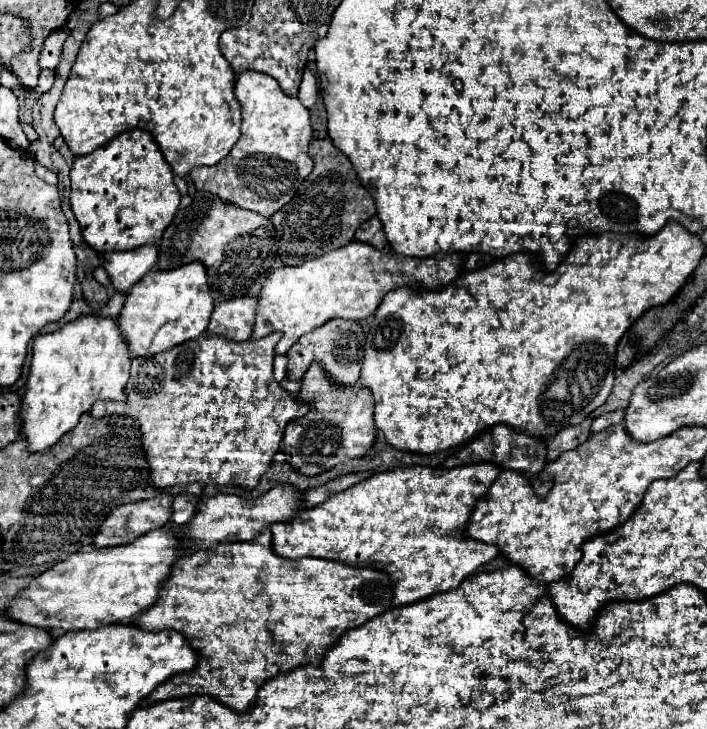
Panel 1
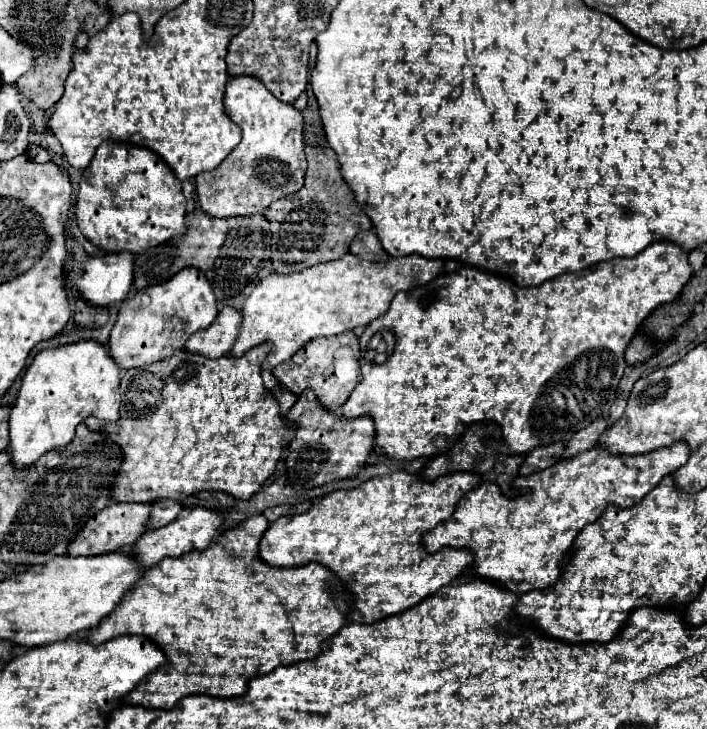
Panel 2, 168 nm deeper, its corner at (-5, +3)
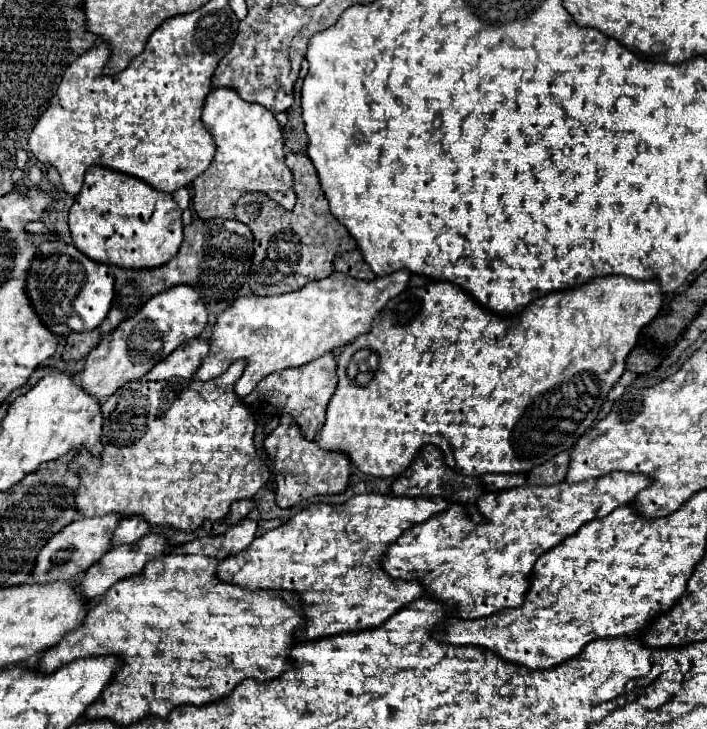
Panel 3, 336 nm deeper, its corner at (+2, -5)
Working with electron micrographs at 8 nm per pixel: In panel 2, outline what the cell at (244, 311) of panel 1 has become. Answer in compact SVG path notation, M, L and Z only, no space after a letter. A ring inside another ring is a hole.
M223 308L219 312L217 320L209 328L195 332L195 336L191 336L191 340L187 340L185 350L213 358L213 360L221 358L221 356L229 354L231 346L235 344L239 324L241 324L239 310Z

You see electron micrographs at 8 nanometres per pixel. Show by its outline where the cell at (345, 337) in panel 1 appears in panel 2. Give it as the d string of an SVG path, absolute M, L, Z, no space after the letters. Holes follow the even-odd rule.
M353 332L315 338L311 344L307 344L307 348L301 348L295 356L291 356L291 360L279 364L279 368L273 368L273 376L295 396L299 396L305 388L311 388L317 396L317 402L325 410L337 412L353 392L355 384L359 384L359 340Z

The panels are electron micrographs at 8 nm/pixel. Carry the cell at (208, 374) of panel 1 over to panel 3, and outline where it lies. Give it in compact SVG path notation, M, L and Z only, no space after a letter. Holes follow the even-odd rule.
M236 360L222 376L208 380L208 382L198 382L198 380L184 380L184 378L172 378L172 380L158 380L158 382L150 382L150 380L136 380L136 382L126 382L122 388L118 388L114 392L112 398L108 398L102 404L104 410L104 424L102 424L102 444L104 450L100 454L100 458L92 456L86 448L82 448L78 452L78 456L72 460L72 468L76 468L80 472L80 488L76 494L76 508L80 510L82 516L104 516L104 514L122 514L122 516L142 516L146 518L150 524L160 524L160 526L174 526L178 530L198 530L202 526L202 522L208 520L220 520L228 514L230 504L242 498L252 498L270 478L270 470L268 470L268 462L260 458L258 448L254 446L254 430L256 430L256 422L252 420L248 408L244 406L244 402L236 396L234 392L234 384L240 380L242 372L246 368L246 360Z

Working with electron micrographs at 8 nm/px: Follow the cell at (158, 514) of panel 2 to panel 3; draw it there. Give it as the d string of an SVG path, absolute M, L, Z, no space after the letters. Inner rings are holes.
M130 516L124 518L120 522L120 526L114 532L112 538L112 546L120 546L120 544L134 544L136 540L144 538L144 534L150 532L150 524L142 518L142 516Z

